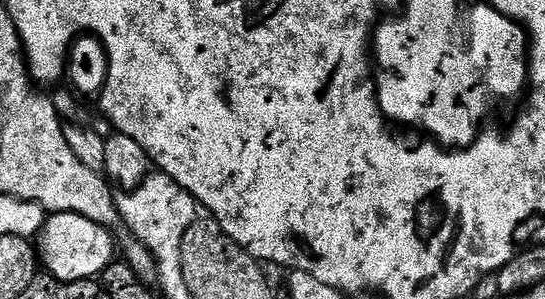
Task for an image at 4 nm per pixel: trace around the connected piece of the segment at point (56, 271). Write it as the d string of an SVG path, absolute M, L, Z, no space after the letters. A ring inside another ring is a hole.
M52 213L39 235L39 256L44 269L60 282L78 282L100 275L116 255L113 238L105 228L82 214Z

